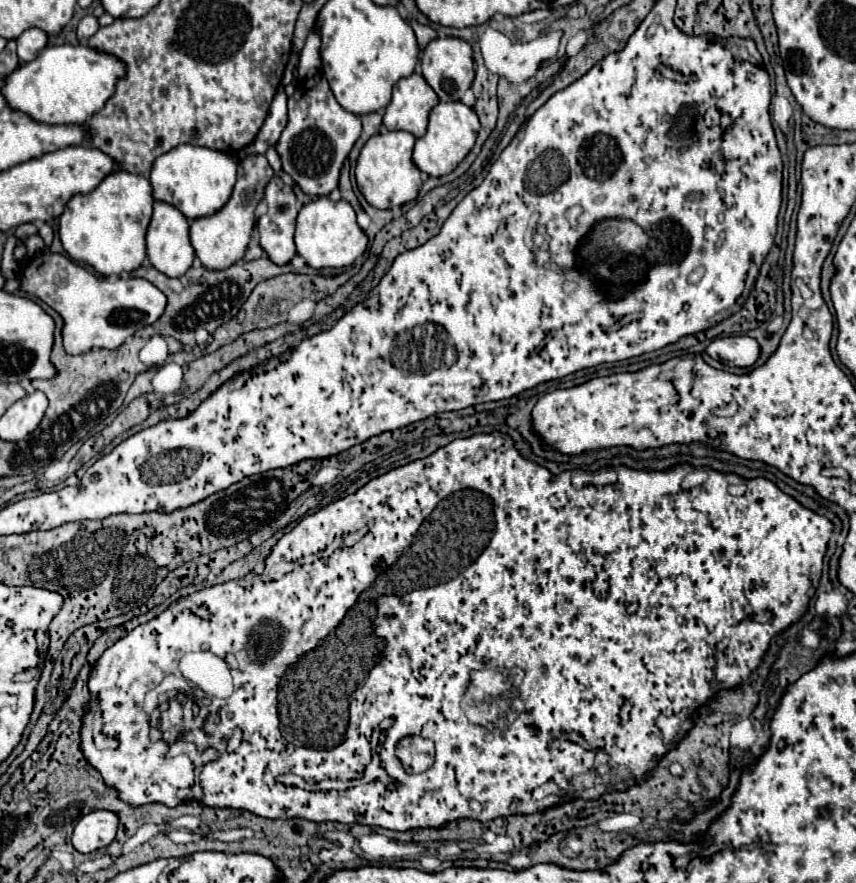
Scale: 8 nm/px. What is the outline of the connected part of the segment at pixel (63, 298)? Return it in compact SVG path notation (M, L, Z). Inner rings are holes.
M53 252L39 254L27 262L21 272L21 290L41 298L63 316L63 346L67 354L83 354L91 348L119 348L139 328L157 322L167 304L167 296L145 278L113 278L113 282L95 278L77 262Z

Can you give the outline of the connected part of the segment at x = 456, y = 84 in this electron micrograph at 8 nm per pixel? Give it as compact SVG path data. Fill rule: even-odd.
M435 38L421 54L421 72L427 84L437 92L441 102L457 102L463 98L463 94L471 88L471 82L475 78L473 68L473 50L469 42L461 38Z

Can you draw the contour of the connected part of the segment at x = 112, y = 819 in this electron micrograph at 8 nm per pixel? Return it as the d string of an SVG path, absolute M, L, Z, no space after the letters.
M109 810L89 812L73 830L73 846L79 852L95 852L113 842L119 826L119 816Z

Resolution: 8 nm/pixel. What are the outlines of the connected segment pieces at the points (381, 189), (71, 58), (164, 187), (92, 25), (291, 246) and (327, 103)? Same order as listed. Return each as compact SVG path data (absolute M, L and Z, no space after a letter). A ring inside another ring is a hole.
M381 132L367 140L357 160L355 180L361 194L371 206L387 210L391 206L403 206L417 198L423 182L419 168L411 160L413 146L415 146L415 136L409 132Z
M87 44L49 46L33 62L21 64L7 76L3 96L11 108L27 112L37 122L83 124L105 106L121 78L125 78L125 62L113 54L99 52Z
M181 144L155 160L149 176L153 198L179 208L189 220L211 216L225 206L225 200L229 200L235 186L237 166L239 158L229 156L227 152L213 152L211 148L193 148L189 144Z
M85 16L77 26L77 36L79 36L79 40L89 40L97 30L99 30L97 18L95 16Z
M273 176L273 180L267 184L265 200L269 210L257 220L257 228L261 232L261 248L269 254L271 262L285 266L297 254L293 232L301 204L297 204L293 188L283 184L277 176Z
M317 74L305 80L289 98L289 122L275 148L281 156L283 170L291 174L295 184L299 184L305 194L327 196L337 188L341 166L359 134L359 116L345 112L335 100L325 76Z

